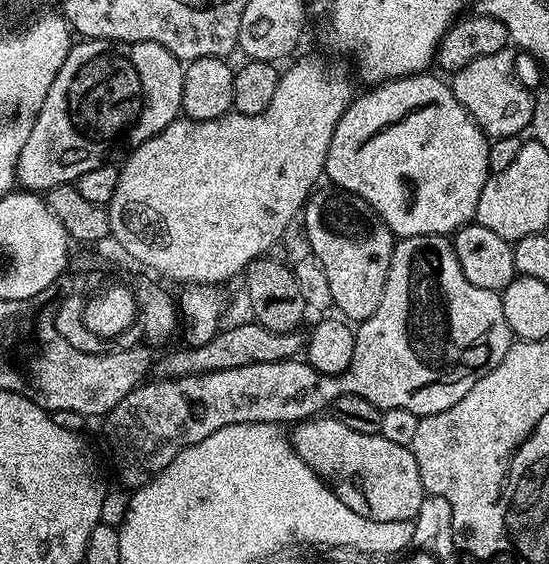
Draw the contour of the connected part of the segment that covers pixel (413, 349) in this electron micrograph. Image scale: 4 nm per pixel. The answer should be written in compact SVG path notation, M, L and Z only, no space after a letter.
M416 235L406 239L398 238L394 242L391 265L387 269L387 285L383 285L383 301L379 301L379 309L375 309L375 313L371 313L371 317L360 320L355 331L355 353L351 357L351 365L344 373L341 375L320 375L318 371L313 370L311 364L294 357L259 365L243 365L239 369L223 369L215 373L203 373L195 377L154 378L152 381L140 383L134 391L127 393L127 397L123 397L123 401L119 401L119 405L115 405L115 409L111 409L103 416L105 443L109 446L109 455L113 458L114 465L117 466L117 475L121 478L120 486L126 489L136 489L147 485L160 471L167 469L167 465L171 465L171 461L175 461L175 457L183 449L203 441L203 437L211 437L211 433L215 433L219 429L240 423L276 423L278 425L289 423L288 425L296 425L307 419L320 416L324 412L321 410L324 407L326 410L340 395L367 397L367 401L371 401L371 405L376 407L407 409L418 417L443 413L443 409L451 409L451 405L455 405L455 401L463 401L463 397L467 397L467 389L471 389L471 385L475 385L475 381L479 381L479 377L491 373L491 369L495 369L495 365L499 365L499 361L503 361L503 353L507 353L507 349L514 341L515 336L507 325L507 317L503 317L503 301L500 294L491 289L479 289L479 285L471 285L471 281L467 281L467 277L463 277L463 269L459 269L459 257L455 257L453 244L446 236Z

